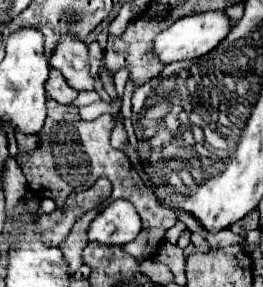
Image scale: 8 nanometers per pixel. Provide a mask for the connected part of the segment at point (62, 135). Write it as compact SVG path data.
M47 100L47 120L45 120L45 126L41 128L41 132L37 134L37 138L39 138L37 148L31 154L19 152L17 164L23 170L23 174L27 178L27 186L33 190L33 194L37 198L43 198L43 196L53 198L57 202L57 206L63 206L65 198L73 190L85 190L99 176L107 176L113 184L113 192L111 192L109 200L117 200L117 198L129 200L137 208L143 224L151 228L147 256L153 256L157 252L157 246L163 242L165 232L173 226L173 220L177 220L177 216L171 208L161 206L161 202L157 200L153 190L143 184L143 180L131 166L131 160L125 156L125 152L115 150L109 144L111 130L113 130L113 118L109 114L101 114L93 122L85 122L79 118L77 106L73 106L73 104L63 106L59 102Z

